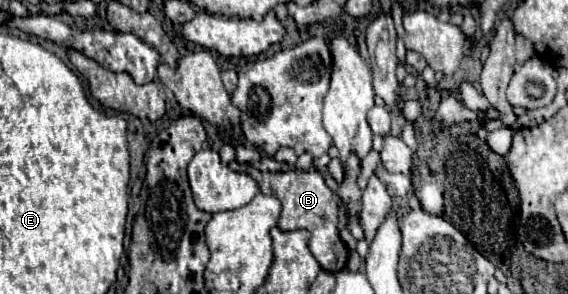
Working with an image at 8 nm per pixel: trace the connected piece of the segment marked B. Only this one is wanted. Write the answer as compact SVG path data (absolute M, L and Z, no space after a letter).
M249 164L249 175L258 182L260 191L266 195L274 195L282 201L282 215L278 227L282 231L296 231L306 229L314 237L310 239L310 251L322 269L336 273L342 271L348 263L348 249L340 237L338 229L338 201L336 193L328 189L324 177L316 171L286 171L286 173L261 172Z

